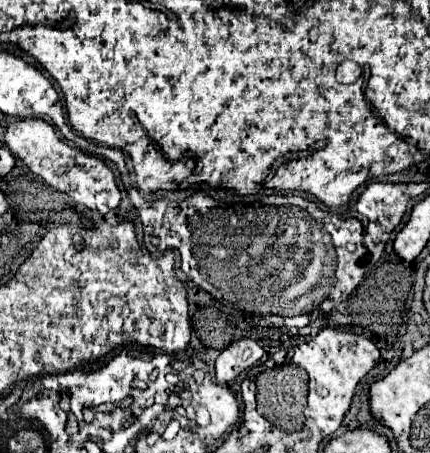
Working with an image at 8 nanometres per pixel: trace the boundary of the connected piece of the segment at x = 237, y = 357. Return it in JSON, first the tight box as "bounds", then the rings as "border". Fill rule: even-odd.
{"bounds":[215,339,263,383],"border":[[[253,339],[231,343],[215,361],[215,377],[219,383],[231,383],[239,373],[253,367],[263,357],[263,349]]]}

